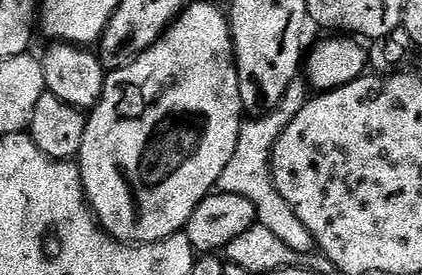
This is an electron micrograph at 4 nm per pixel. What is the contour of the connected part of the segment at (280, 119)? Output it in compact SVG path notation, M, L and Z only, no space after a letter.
M296 81L289 85L289 89L285 89L285 97L281 101L281 105L277 105L277 109L273 109L273 113L248 118L237 137L237 149L233 149L233 157L229 160L229 165L225 165L225 173L221 173L218 185L218 190L222 194L245 197L249 201L253 201L257 223L273 232L299 257L312 254L316 250L316 245L309 229L305 229L301 217L297 217L297 213L293 213L293 205L289 205L289 201L285 201L285 197L281 197L281 193L277 193L277 185L271 176L271 154L281 133L285 133L285 129L289 129L289 121L293 121L293 117L297 117L297 113L301 113L308 98L308 84Z

